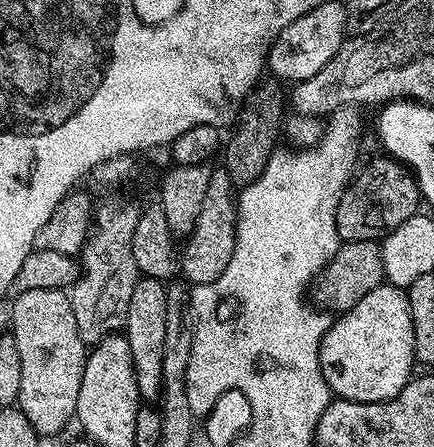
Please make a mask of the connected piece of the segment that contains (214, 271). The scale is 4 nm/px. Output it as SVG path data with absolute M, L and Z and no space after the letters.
M224 169L214 170L211 182L207 185L207 197L203 201L201 215L191 234L184 240L185 248L181 251L181 271L190 284L215 281L219 273L227 269L227 261L231 261L231 253L235 253L237 244L238 208L235 184L230 179L229 172Z

